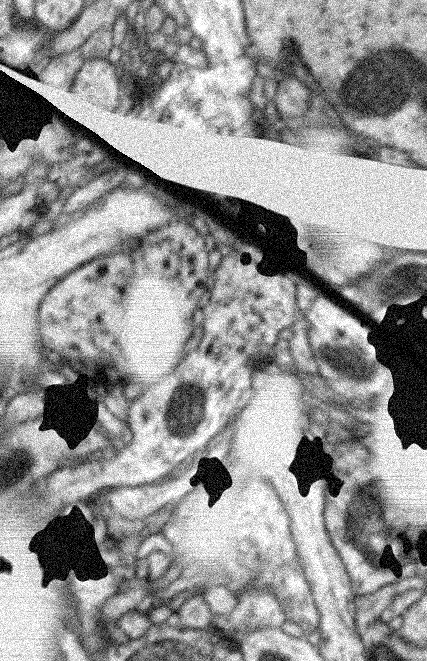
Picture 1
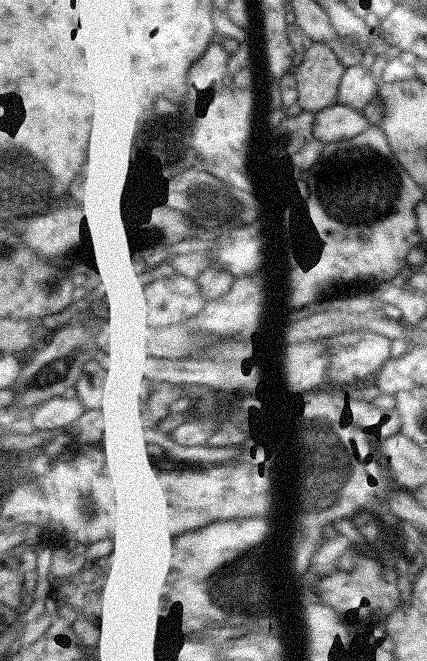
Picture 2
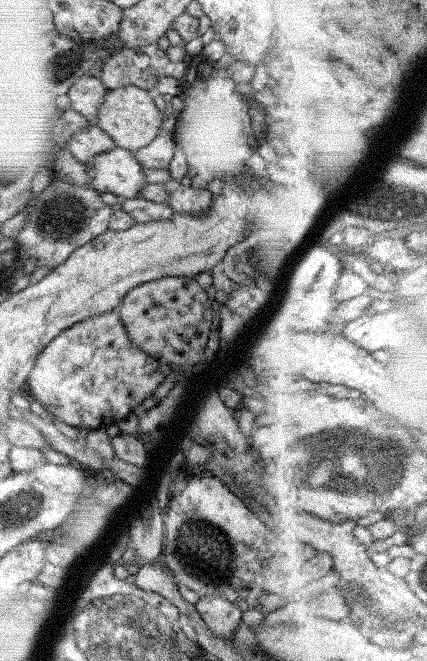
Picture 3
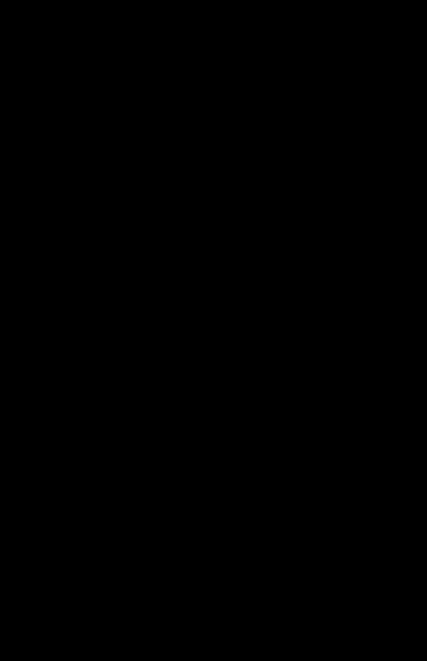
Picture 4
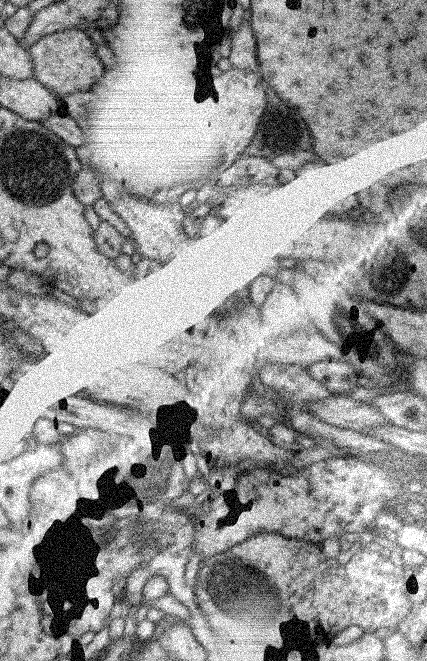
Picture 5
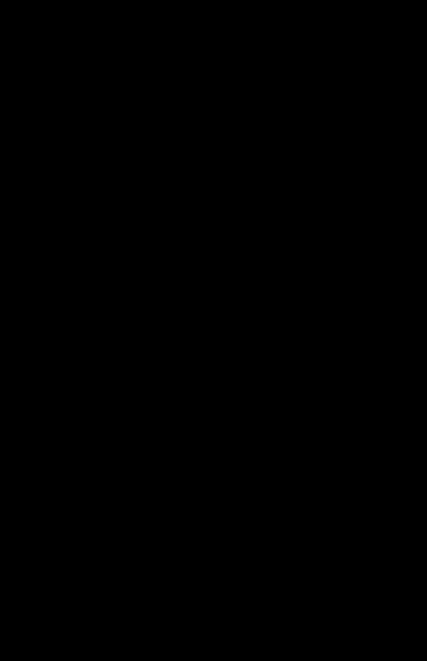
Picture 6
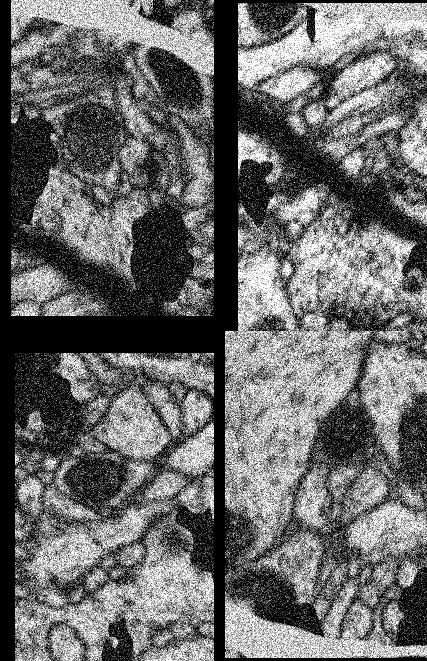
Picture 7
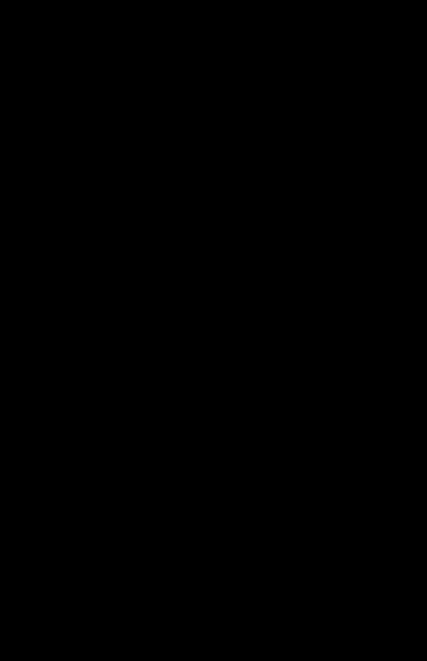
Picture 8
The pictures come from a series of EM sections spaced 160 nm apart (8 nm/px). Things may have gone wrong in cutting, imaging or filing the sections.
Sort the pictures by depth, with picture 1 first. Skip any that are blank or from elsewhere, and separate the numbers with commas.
1, 3, 2, 5, 7

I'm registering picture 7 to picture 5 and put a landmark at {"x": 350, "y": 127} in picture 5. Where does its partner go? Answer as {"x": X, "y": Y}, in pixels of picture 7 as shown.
{"x": 269, "y": 452}

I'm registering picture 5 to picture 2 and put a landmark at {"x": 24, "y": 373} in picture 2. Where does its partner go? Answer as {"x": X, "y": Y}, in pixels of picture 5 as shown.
{"x": 424, "y": 376}

